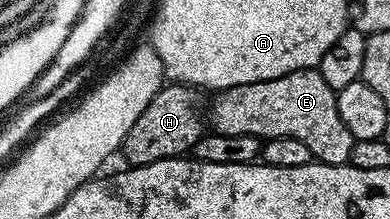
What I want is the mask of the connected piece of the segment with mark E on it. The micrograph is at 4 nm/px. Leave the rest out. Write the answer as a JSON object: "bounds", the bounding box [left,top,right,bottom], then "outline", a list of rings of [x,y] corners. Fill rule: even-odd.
{"bounds":[212,68,353,165],"outline":[[[316,68],[300,69],[279,79],[236,85],[216,94],[212,132],[231,135],[294,137],[312,151],[323,165],[343,165],[353,156],[353,136],[339,119],[337,95]]]}

